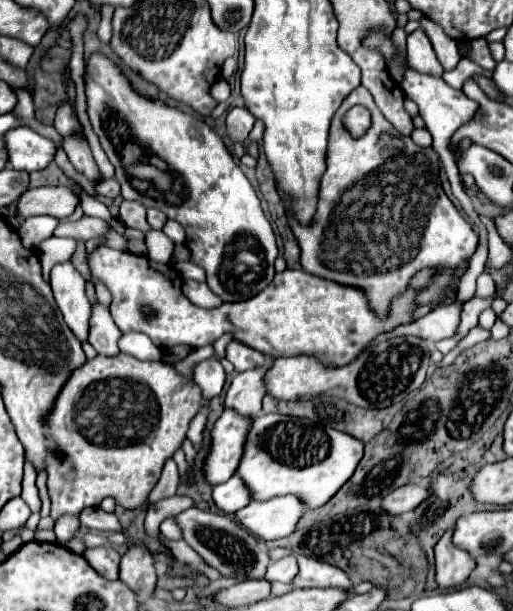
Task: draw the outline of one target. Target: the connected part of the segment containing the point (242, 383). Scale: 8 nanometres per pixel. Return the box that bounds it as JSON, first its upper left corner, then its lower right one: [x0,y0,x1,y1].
[224,360,272,418]

